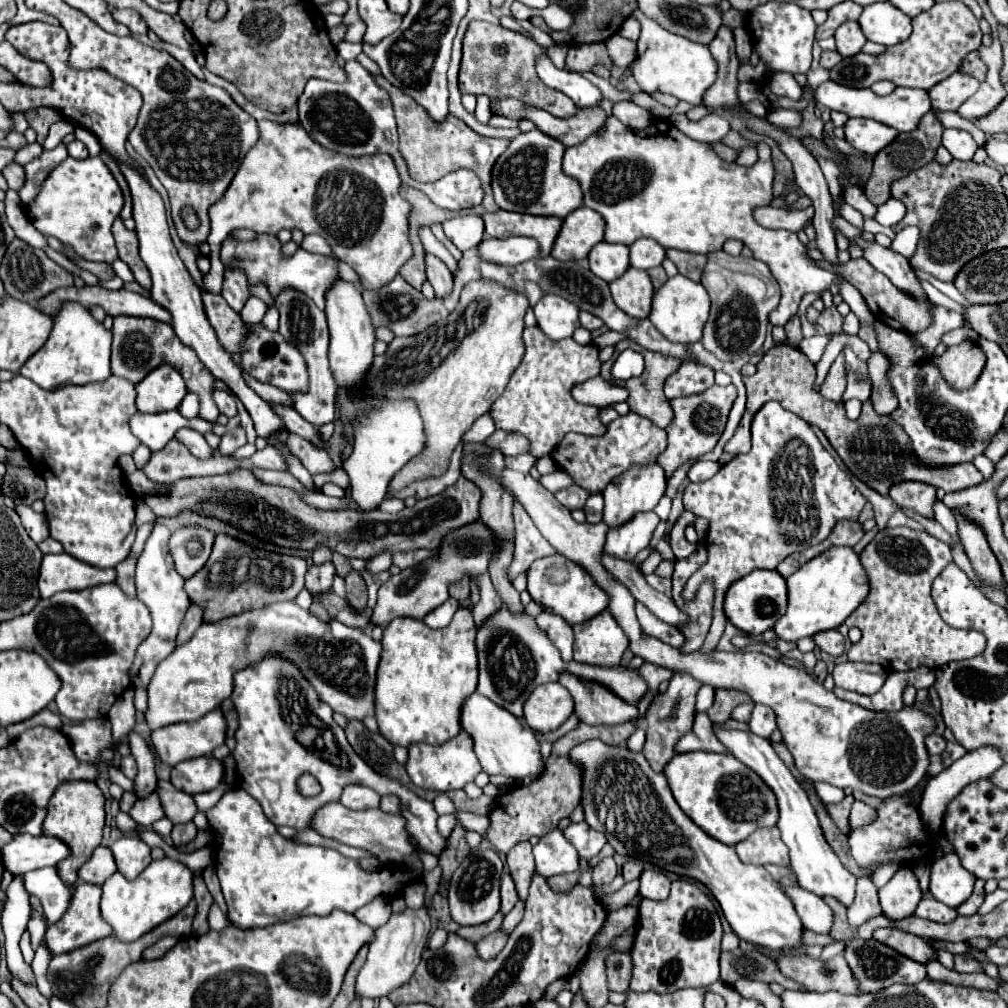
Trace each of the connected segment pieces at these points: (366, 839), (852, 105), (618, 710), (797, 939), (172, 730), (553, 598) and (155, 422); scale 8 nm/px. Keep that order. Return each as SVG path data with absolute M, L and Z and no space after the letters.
M327 803L315 811L311 817L311 829L317 831L323 837L335 839L339 843L351 845L351 847L361 847L371 853L375 853L381 863L391 863L391 865L401 865L407 855L413 855L415 849L409 843L407 829L403 825L403 819L399 815L385 813L381 809L363 809L363 811L353 811L343 807L341 803Z
M825 81L817 89L811 89L811 95L813 95L813 99L817 103L821 103L821 105L825 105L829 109L843 111L849 117L875 119L879 123L895 127L897 131L915 131L915 127L919 127L921 117L931 109L927 91L907 89L907 87L895 87L895 91L891 95L879 97L871 89L853 89L853 87L843 87L839 83L835 83L835 81Z
M567 673L559 677L559 683L575 699L575 713L587 725L621 725L639 717L637 707L615 699L611 691L607 691L605 687L597 687L597 683L583 683L581 679L575 679Z
M591 739L575 745L571 749L569 759L571 763L581 765L583 769L583 795L581 795L581 807L585 815L583 821L591 829L603 833L607 843L619 855L629 855L665 873L675 873L679 877L689 877L703 883L721 905L731 929L745 941L757 943L773 951L781 951L785 947L793 949L801 943L801 931L803 931L801 919L799 915L795 915L795 907L791 899L787 899L781 885L765 871L765 867L741 863L733 847L723 845L721 841L713 839L703 829L699 829L673 799L667 777L663 773L655 773L649 767L643 753L633 753L625 745L607 745L601 739Z
M215 709L215 711L207 713L203 719L197 719L191 723L175 723L175 725L167 725L163 729L155 729L151 735L151 741L163 763L177 765L187 759L211 755L217 747L221 747L225 743L225 733L227 733L225 717L223 717L221 709Z
M559 553L537 559L529 567L527 579L529 579L527 591L531 593L533 601L539 603L541 609L545 609L545 611L555 611L557 615L563 615L563 619L567 619L567 623L571 623L571 625L593 619L601 611L605 611L609 605L607 591L603 591L581 565L565 559Z
M137 411L129 419L131 433L147 445L151 451L163 449L175 435L175 431L183 425L187 425L185 419L179 411L165 411L165 413L141 413Z

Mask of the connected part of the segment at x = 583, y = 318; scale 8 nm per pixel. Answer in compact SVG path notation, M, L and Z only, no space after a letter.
M585 311L579 313L579 321L581 321L581 325L583 325L585 329L589 329L589 331L599 329L599 327L603 325L603 321L601 321L599 317L595 317L595 315L591 315L591 313L585 313Z

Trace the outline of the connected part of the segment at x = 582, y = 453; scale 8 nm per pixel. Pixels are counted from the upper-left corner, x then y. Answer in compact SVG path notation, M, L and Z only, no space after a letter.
M631 411L629 415L617 417L613 423L609 423L607 433L599 439L575 433L565 435L563 441L551 451L551 457L559 469L571 475L575 485L583 487L589 495L595 495L601 493L611 483L611 479L619 477L629 467L657 461L657 455L663 453L663 447L667 447L667 433L661 427L647 423L647 419L639 419L639 415Z

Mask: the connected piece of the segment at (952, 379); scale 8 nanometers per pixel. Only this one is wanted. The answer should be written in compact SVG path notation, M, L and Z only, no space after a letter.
M965 341L961 345L949 347L941 357L937 357L935 363L947 383L951 383L955 389L965 389L979 377L979 371L983 371L985 355L979 351L979 345Z

